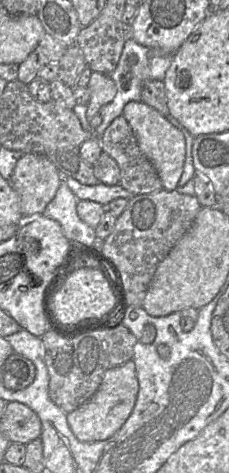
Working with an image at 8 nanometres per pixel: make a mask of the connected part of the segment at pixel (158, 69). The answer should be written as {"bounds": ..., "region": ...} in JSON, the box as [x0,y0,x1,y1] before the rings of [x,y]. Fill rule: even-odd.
{"bounds":[92,37,173,136],"region":[[[129,37],[125,44],[116,68],[109,74],[110,78],[116,84],[117,92],[112,101],[102,106],[99,114],[102,117],[101,124],[92,129],[100,136],[110,125],[110,123],[118,116],[122,115],[123,108],[129,101],[141,101],[141,91],[145,81],[159,80],[164,82],[166,71],[172,61],[173,55],[164,55],[159,51],[143,46],[137,43],[133,38]],[[130,55],[137,56],[137,62],[130,65],[127,61]]]}

